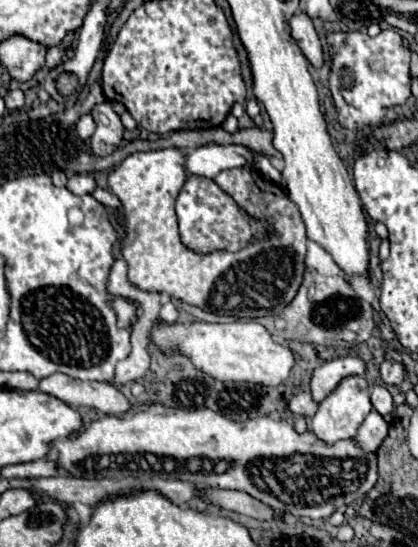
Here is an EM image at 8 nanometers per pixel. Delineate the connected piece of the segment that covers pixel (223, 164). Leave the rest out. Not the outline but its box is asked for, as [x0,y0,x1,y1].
[184,144,254,178]

